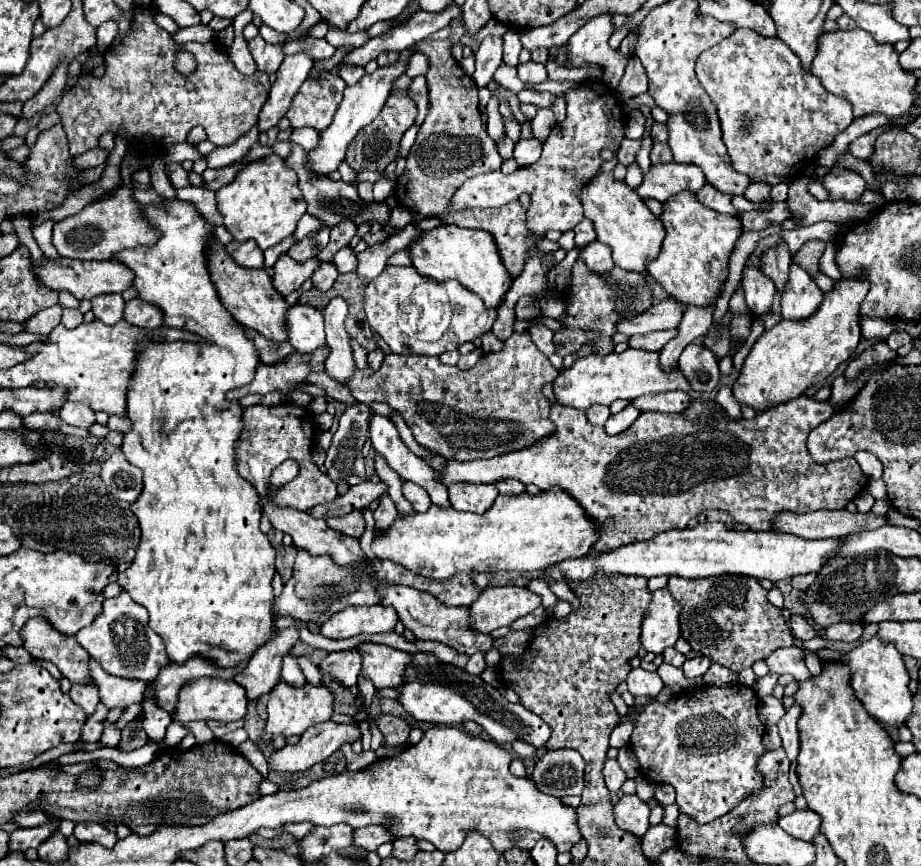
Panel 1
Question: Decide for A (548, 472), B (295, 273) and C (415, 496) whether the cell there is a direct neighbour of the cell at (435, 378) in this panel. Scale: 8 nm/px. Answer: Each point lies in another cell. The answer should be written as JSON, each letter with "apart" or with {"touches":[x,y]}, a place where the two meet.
{"A":{"touches":[512,450]},"B":"apart","C":"apart"}

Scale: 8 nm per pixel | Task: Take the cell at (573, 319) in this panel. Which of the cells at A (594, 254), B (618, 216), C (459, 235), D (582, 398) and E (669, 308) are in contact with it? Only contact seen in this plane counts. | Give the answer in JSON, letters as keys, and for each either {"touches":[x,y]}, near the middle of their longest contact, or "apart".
{"A":{"touches":[595,271]},"B":{"touches":[630,270]},"C":"apart","D":{"touches":[603,354]},"E":{"touches":[629,318]}}

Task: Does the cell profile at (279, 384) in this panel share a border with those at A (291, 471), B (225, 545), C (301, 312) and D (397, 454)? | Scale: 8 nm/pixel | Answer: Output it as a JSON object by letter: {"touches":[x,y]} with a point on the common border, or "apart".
{"A":"apart","B":{"touches":[255,373]},"C":{"touches":[310,352]},"D":"apart"}

